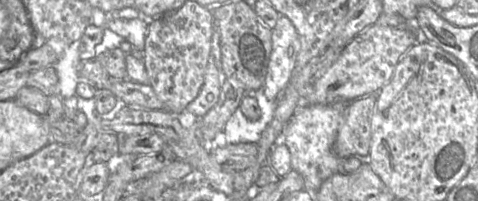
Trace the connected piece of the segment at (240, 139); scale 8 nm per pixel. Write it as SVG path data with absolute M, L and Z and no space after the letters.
M238 107L223 131L227 144L257 143L271 119L271 116L265 116L258 121L251 121Z

